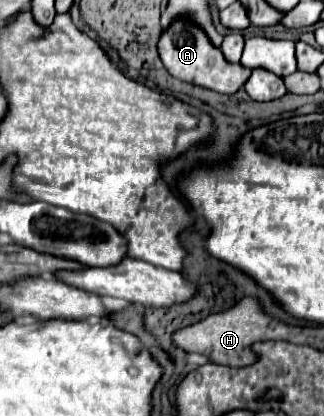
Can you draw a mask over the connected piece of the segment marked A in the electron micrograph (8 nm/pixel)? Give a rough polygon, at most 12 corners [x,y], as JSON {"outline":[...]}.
{"outline":[[191,19],[161,31],[157,47],[173,77],[235,93],[251,75],[227,63]]}

